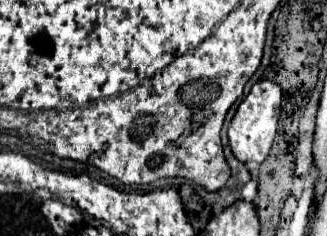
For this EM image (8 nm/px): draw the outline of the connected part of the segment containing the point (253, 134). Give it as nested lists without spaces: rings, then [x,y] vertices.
[[[258,80],[250,94],[246,96],[246,100],[238,106],[238,112],[234,114],[230,128],[228,128],[228,140],[230,140],[230,148],[232,154],[240,160],[240,162],[264,162],[274,136],[276,136],[276,126],[278,126],[278,116],[280,116],[280,102],[282,102],[282,88],[272,82],[272,80]]]

